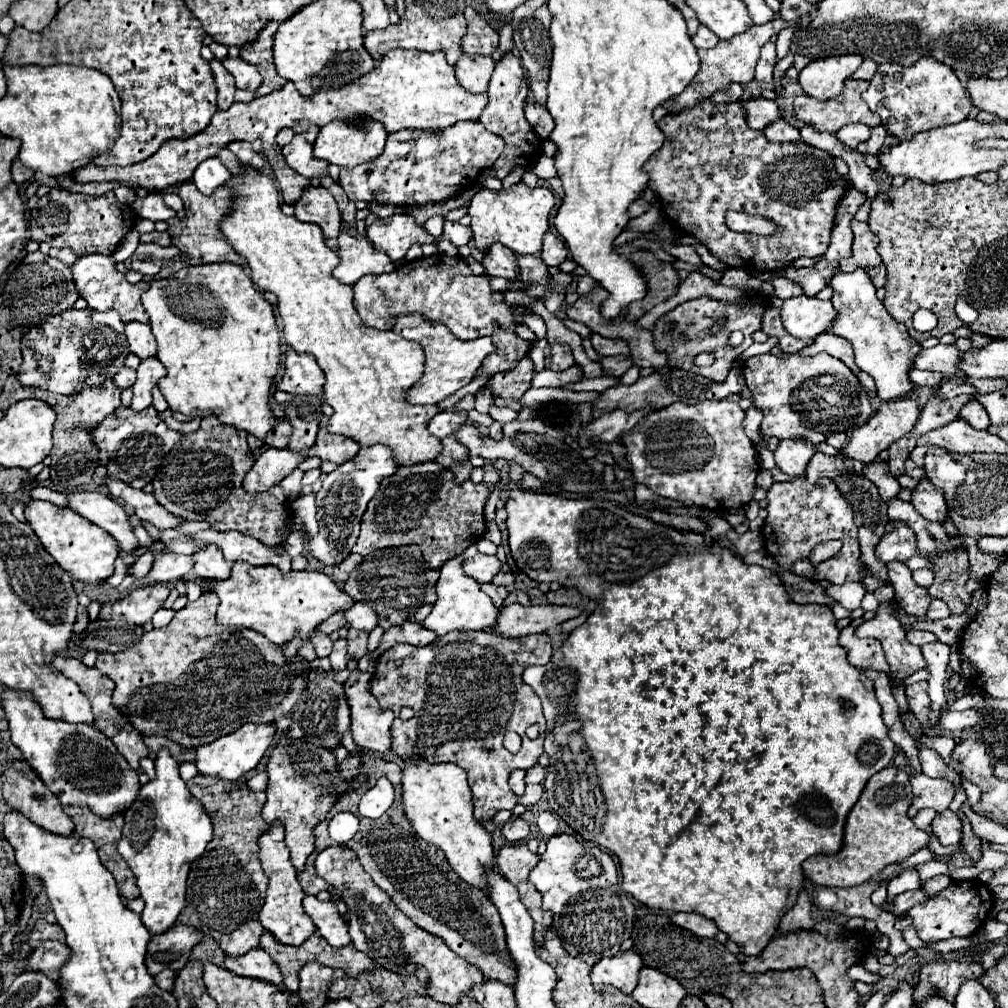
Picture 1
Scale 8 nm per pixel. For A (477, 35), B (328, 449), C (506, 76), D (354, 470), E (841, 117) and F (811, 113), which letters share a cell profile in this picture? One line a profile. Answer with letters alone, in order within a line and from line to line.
A
B
C
D
E F

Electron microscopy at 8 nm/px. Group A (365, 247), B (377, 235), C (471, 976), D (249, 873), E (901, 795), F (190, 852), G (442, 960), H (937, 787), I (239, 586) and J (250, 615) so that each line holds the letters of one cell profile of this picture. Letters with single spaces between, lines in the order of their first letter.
A
B
C G
D
E
F
H
I J

